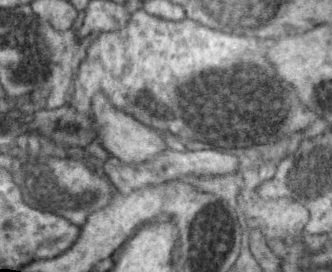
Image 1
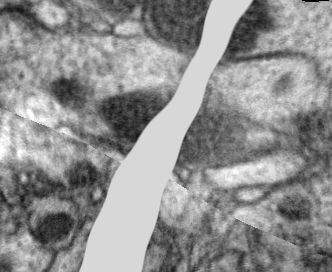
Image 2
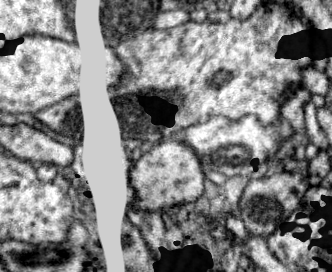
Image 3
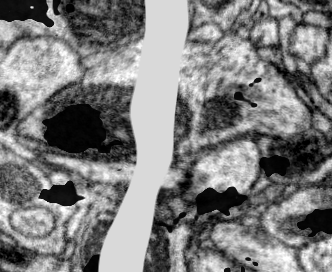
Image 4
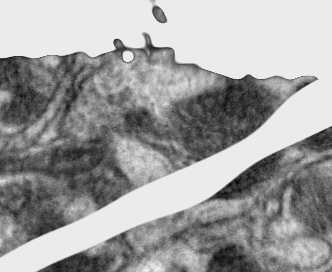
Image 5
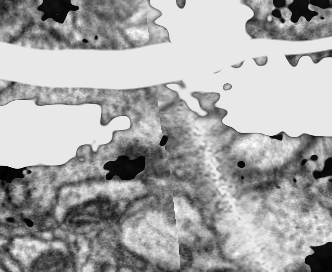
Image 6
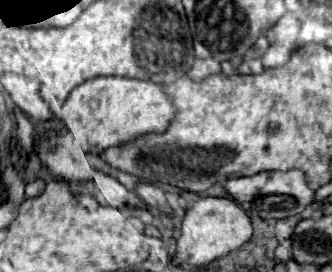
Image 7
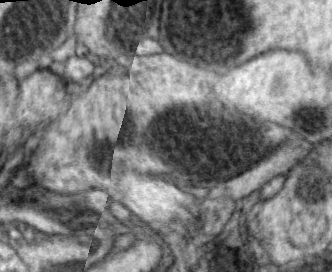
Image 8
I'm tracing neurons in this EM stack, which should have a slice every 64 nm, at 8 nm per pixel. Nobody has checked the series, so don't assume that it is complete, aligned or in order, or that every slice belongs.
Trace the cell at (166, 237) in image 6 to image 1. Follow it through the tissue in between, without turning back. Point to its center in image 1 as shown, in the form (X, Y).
(126, 138)

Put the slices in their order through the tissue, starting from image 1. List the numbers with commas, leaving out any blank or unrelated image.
1, 5, 4, 8, 2, 3, 7, 6

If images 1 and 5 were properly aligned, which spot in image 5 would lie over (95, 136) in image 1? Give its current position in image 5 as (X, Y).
(100, 156)

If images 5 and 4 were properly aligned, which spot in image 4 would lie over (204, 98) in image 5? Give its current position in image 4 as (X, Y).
(103, 86)

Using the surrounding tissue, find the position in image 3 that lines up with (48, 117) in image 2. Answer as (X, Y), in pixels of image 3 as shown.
(233, 105)

